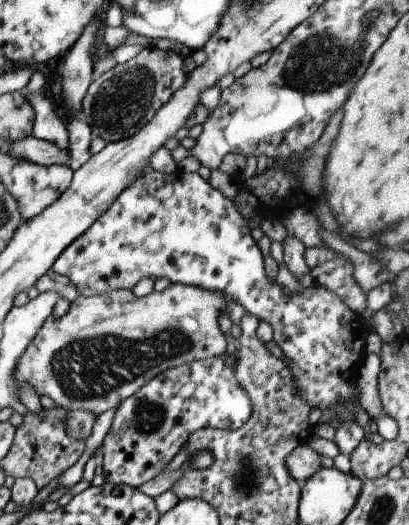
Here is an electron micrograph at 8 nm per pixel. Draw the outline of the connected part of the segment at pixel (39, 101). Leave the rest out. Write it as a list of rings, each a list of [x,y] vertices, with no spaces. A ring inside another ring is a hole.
[[[39,92],[25,95],[25,97],[35,116],[30,135],[48,141],[60,151],[66,151],[69,145],[67,130],[61,119],[56,116],[57,104],[49,104],[46,97]]]

